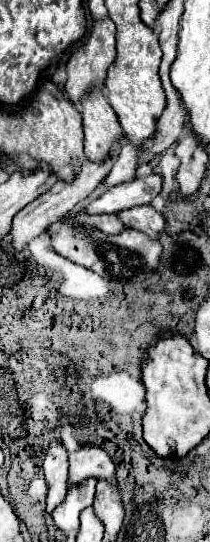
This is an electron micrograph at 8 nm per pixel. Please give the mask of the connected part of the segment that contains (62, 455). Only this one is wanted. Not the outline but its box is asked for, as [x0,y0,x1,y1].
[42,441,68,515]

